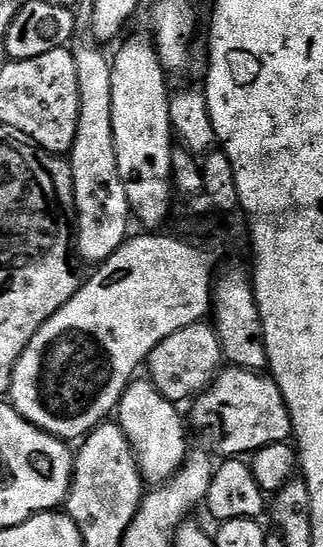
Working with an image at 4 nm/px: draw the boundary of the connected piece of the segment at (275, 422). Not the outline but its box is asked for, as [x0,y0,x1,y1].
[188,367,294,458]

